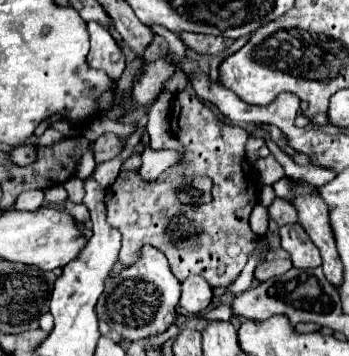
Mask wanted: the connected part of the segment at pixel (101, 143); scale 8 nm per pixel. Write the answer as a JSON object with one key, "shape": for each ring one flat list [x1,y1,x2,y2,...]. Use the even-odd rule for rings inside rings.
{"shape":[[104,134,94,142,94,156,96,156,96,164,102,164,106,160,116,158,124,148,124,142,114,136,114,134]]}

